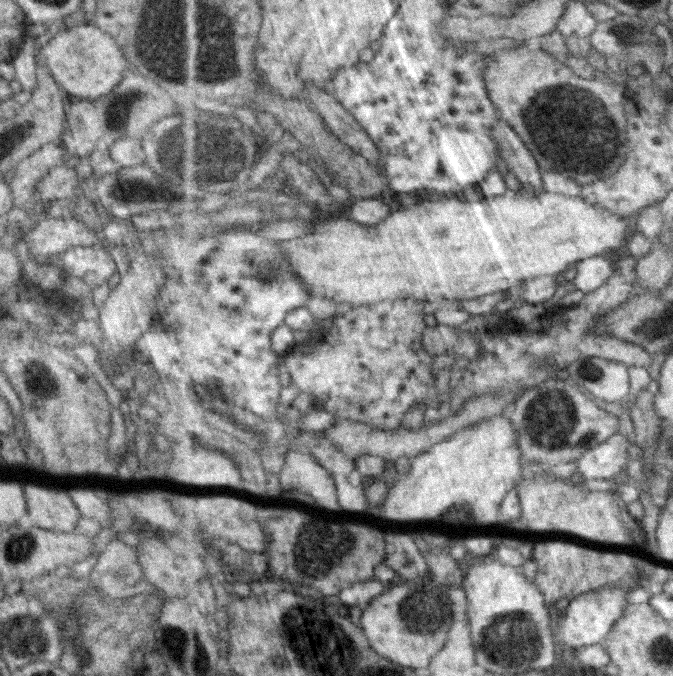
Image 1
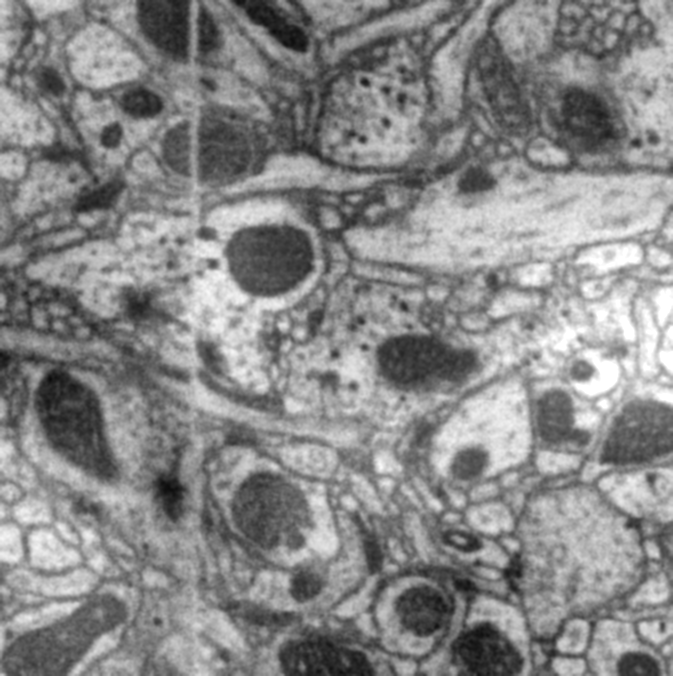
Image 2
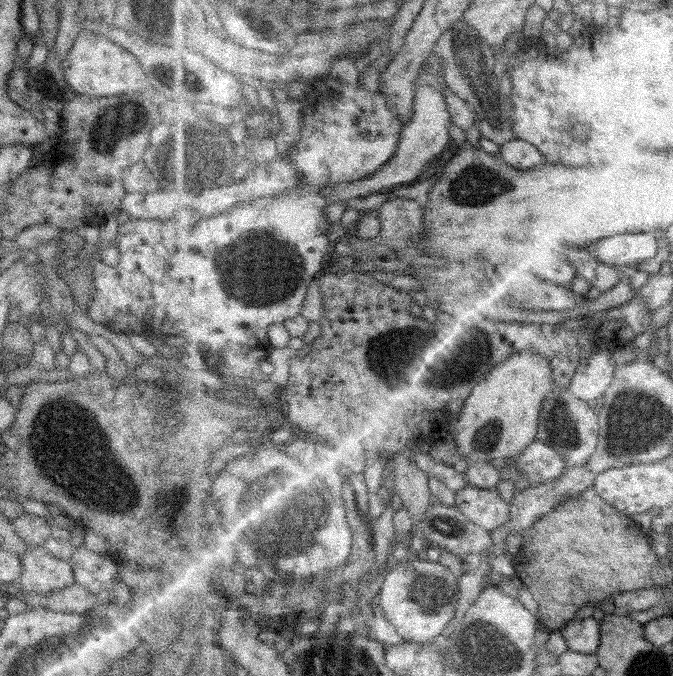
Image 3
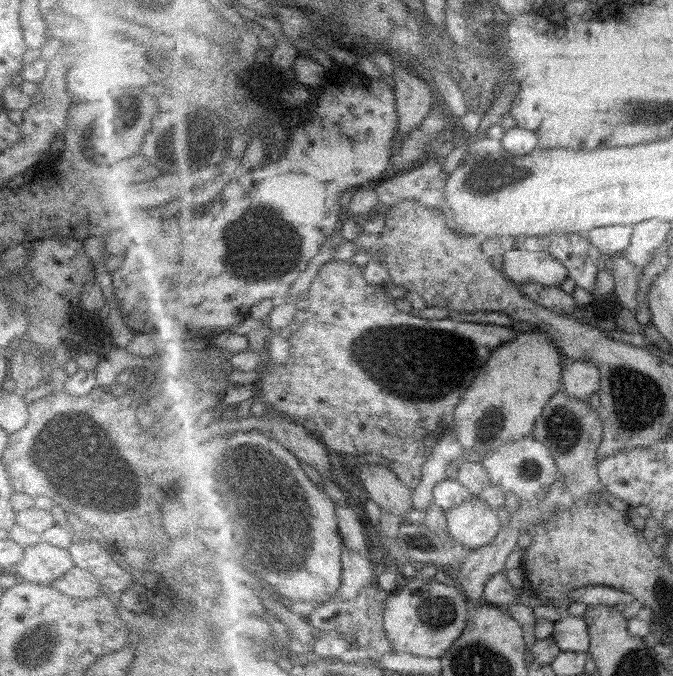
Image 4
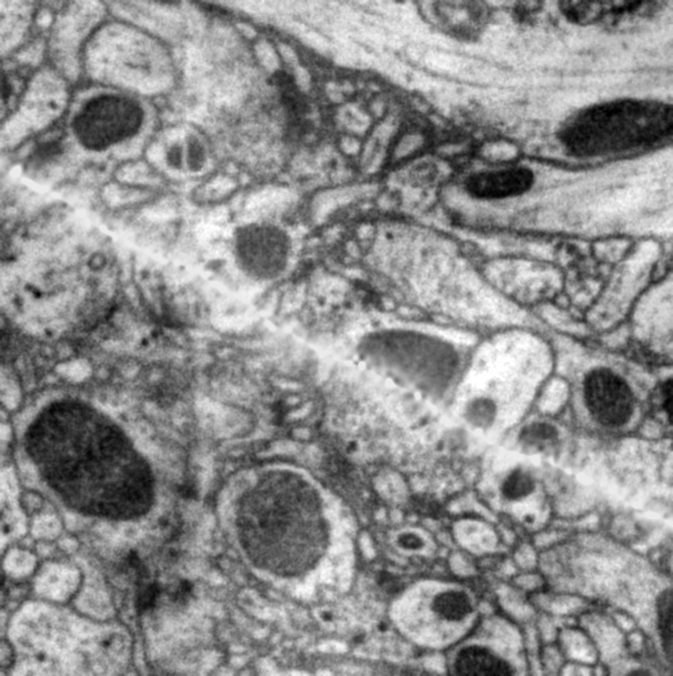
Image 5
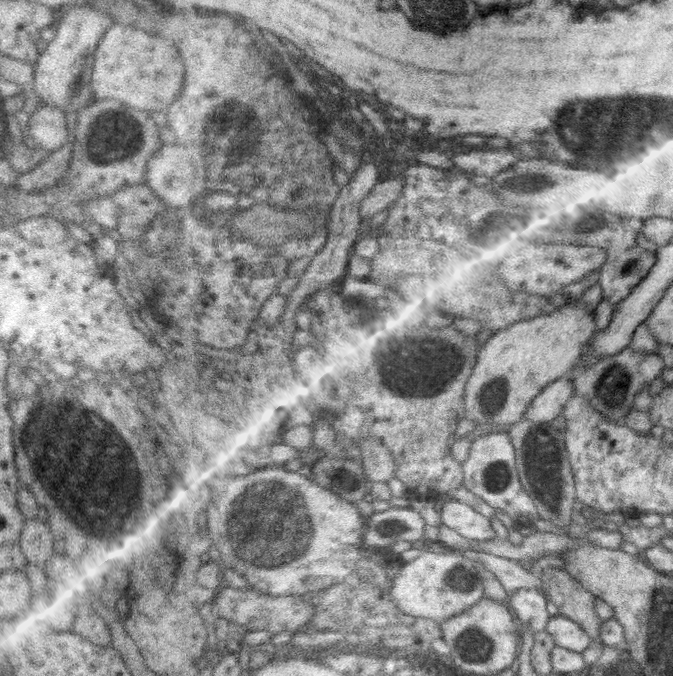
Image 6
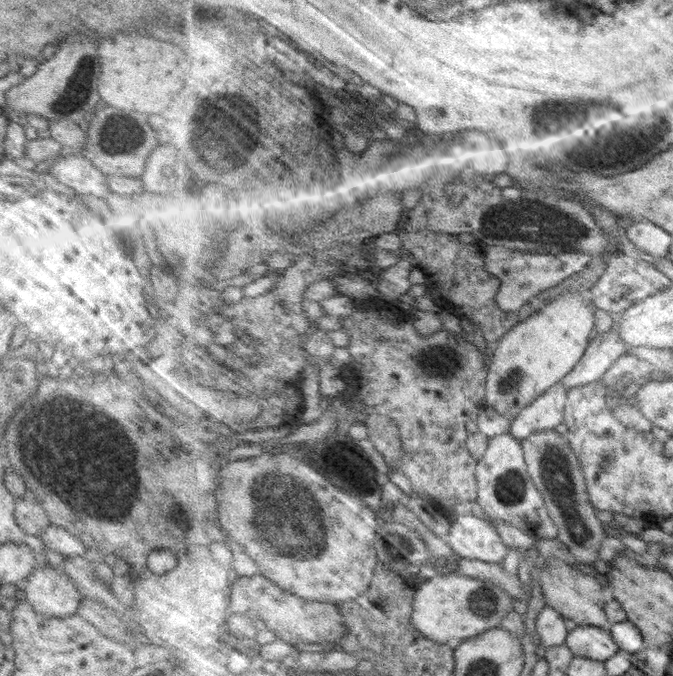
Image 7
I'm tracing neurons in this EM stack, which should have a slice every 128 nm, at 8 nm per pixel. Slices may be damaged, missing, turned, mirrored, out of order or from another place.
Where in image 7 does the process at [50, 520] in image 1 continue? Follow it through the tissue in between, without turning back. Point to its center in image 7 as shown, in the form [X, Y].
[51, 593]

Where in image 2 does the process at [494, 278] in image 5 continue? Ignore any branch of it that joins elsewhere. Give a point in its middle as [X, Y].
[538, 276]

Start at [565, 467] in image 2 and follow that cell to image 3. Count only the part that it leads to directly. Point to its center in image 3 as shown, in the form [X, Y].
[541, 463]

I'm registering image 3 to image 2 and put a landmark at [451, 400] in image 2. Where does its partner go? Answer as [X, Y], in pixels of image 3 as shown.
[464, 385]

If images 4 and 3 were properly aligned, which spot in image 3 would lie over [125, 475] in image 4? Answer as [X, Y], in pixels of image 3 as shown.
[128, 481]

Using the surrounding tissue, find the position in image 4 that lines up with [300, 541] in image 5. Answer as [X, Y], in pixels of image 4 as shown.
[288, 535]

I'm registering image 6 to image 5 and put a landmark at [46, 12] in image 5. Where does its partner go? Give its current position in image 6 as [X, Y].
[51, 23]

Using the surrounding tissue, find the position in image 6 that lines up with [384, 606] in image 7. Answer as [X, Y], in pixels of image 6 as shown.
[373, 585]

